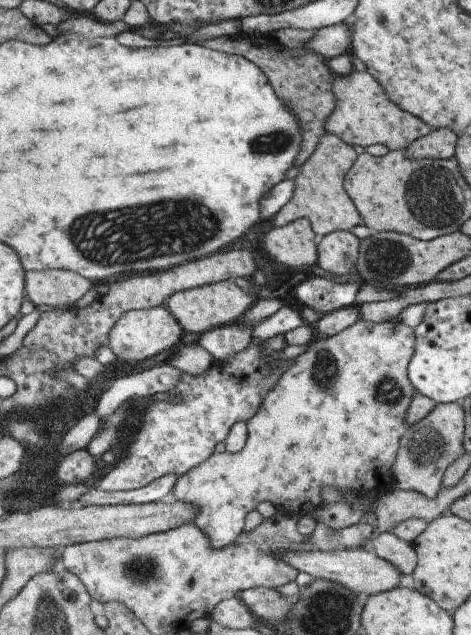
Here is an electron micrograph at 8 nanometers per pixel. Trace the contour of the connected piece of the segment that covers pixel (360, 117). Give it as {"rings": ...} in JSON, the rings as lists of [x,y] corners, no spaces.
{"rings":[[[355,69],[347,75],[333,75],[332,90],[337,99],[337,109],[326,119],[327,132],[361,149],[381,143],[389,151],[403,150],[413,140],[430,133],[431,129],[426,123],[389,100],[383,87],[379,87],[375,81],[367,72],[357,72]]]}

